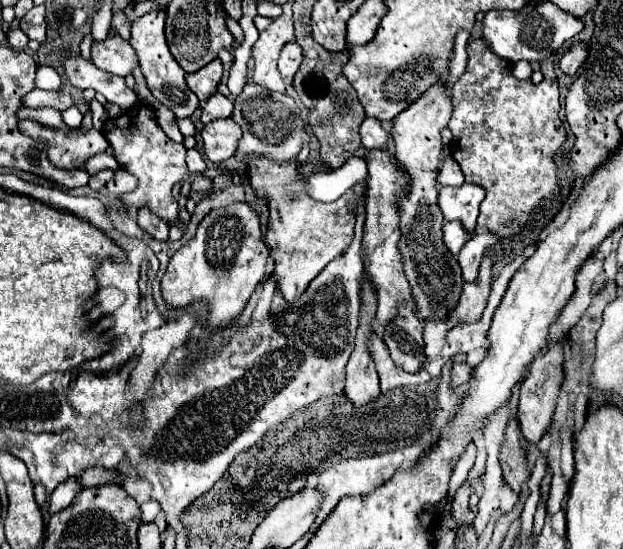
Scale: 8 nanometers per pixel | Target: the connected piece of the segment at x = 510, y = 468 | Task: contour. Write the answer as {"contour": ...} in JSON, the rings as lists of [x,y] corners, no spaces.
{"contour":[[[511,416],[505,430],[505,442],[501,446],[499,462],[503,468],[503,478],[511,486],[513,492],[519,494],[521,484],[529,478],[531,466],[527,466],[527,458],[523,458],[523,444],[519,442],[519,430],[517,430],[517,418]]]}

